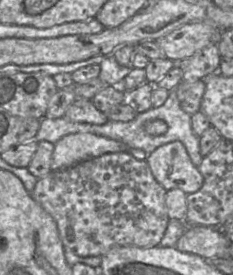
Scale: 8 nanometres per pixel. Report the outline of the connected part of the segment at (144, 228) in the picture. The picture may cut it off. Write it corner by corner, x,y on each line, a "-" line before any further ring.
128,152
106,153
99,157
78,163
72,167
50,172
45,177
38,179
30,194
55,221
64,249
70,250
73,254
79,257
102,257
111,248
116,246
136,246
141,248
159,246
170,220
165,204
166,190
156,181
147,162
145,160
135,158

